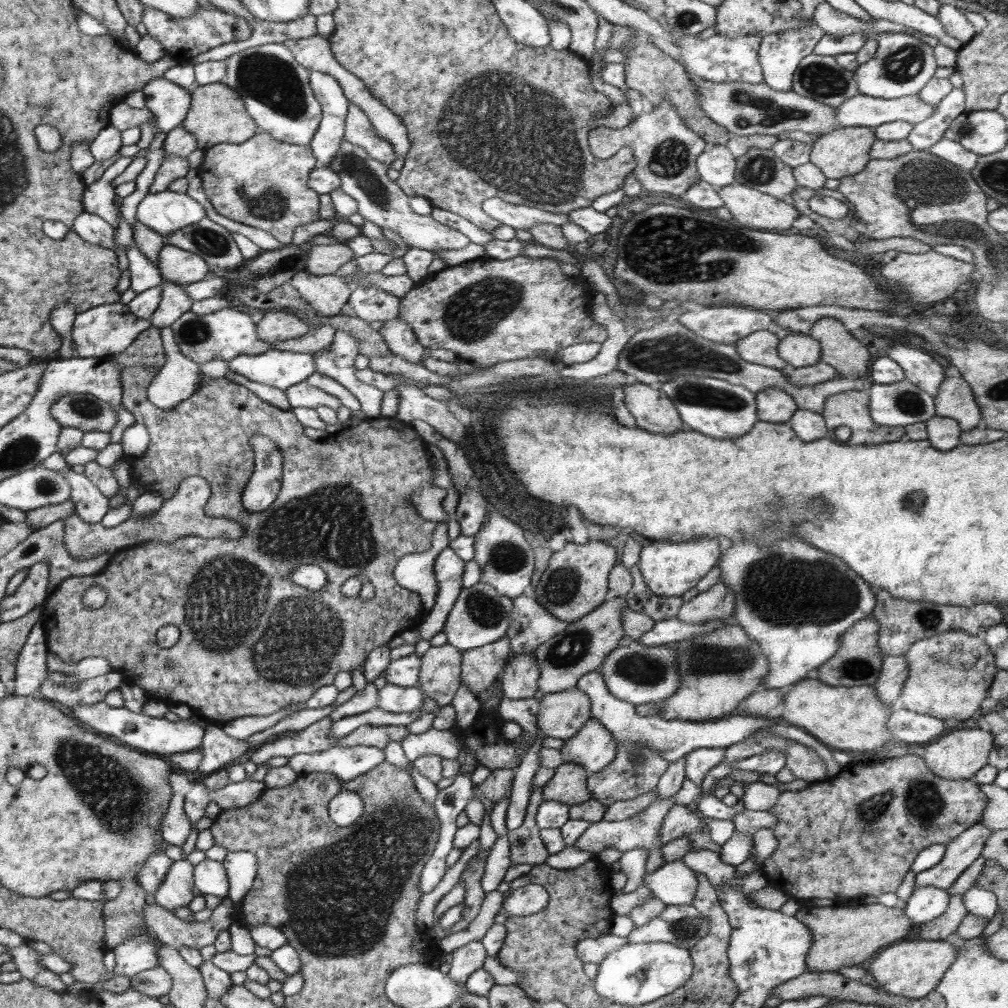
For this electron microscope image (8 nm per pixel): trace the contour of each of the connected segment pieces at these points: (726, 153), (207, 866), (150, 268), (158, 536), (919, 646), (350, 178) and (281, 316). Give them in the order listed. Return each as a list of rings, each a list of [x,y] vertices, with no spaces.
[[[709,145],[696,159],[699,178],[720,187],[736,182],[736,163],[727,145]]]
[[[204,859],[193,870],[194,887],[204,895],[228,897],[229,881],[223,862]]]
[[[132,244],[126,250],[128,258],[128,270],[131,275],[131,286],[129,287],[133,292],[139,294],[144,290],[160,286],[163,282],[161,271],[153,264],[136,244]]]
[[[188,477],[184,479],[176,493],[168,500],[164,500],[161,507],[147,516],[136,516],[116,525],[106,528],[100,523],[87,523],[76,514],[74,502],[68,499],[59,505],[48,505],[27,511],[26,518],[32,530],[37,531],[48,526],[55,520],[64,520],[63,544],[73,558],[90,560],[94,556],[112,555],[122,548],[136,546],[144,541],[162,541],[172,543],[186,535],[196,535],[204,538],[216,538],[219,535],[232,540],[244,534],[242,523],[228,518],[211,517],[204,512],[204,505],[210,498],[211,488],[208,481],[202,477]]]
[[[959,630],[944,631],[917,640],[908,647],[903,656],[908,664],[908,678],[902,687],[901,696],[901,702],[906,710],[934,716],[940,720],[955,717],[959,721],[964,721],[972,716],[980,715],[980,704],[986,698],[998,669],[995,665],[994,655],[982,636],[972,636],[966,631]]]
[[[342,138],[338,152],[336,158],[330,160],[328,167],[338,173],[340,188],[355,200],[356,211],[364,220],[376,224],[381,229],[394,230],[412,248],[431,250],[433,253],[438,250],[460,250],[470,244],[465,234],[436,221],[431,213],[421,215],[412,210],[409,203],[411,197],[402,191],[396,181],[388,177],[389,165],[372,158],[364,148],[354,143],[350,144],[346,138]]]
[[[267,311],[256,323],[255,330],[260,341],[272,344],[284,340],[295,340],[305,336],[310,329],[293,313]]]

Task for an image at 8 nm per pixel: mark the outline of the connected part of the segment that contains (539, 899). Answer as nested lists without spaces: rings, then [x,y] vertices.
[[[526,884],[510,890],[504,895],[502,908],[496,915],[494,923],[502,924],[510,916],[530,916],[546,908],[549,893],[540,884]]]

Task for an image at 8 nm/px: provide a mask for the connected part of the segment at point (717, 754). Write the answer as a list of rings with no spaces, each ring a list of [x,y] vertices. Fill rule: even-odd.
[[[696,748],[685,757],[685,776],[702,787],[708,772],[723,762],[724,749]]]

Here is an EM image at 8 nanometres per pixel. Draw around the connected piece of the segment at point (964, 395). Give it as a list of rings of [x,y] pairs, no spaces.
[[[944,377],[933,402],[935,415],[953,418],[958,422],[961,431],[978,427],[982,420],[972,389],[962,377]]]

